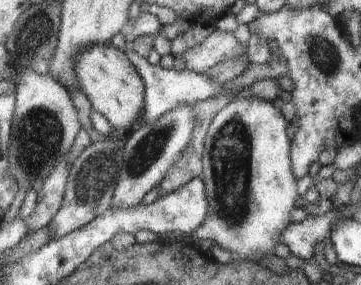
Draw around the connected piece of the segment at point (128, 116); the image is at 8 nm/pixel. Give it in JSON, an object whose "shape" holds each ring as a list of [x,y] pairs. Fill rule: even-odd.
{"shape":[[[111,43],[91,44],[75,56],[75,76],[93,110],[109,120],[116,134],[129,133],[140,121],[145,96],[144,82],[129,58]]]}

